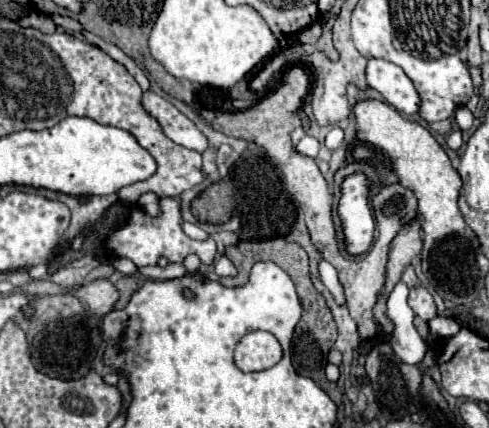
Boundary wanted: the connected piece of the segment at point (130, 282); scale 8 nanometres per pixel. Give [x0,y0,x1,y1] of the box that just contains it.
[115,276,141,308]

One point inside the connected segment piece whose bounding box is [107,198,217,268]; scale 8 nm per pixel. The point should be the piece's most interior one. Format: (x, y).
(143, 240)

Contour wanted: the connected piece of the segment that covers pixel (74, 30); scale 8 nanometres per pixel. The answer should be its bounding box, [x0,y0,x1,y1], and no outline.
[53,14,83,34]

